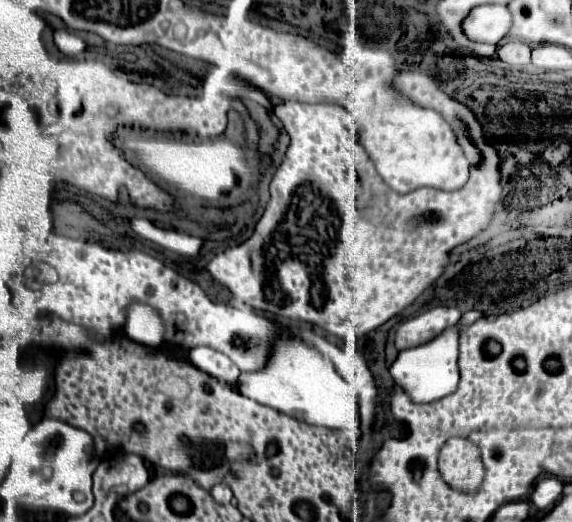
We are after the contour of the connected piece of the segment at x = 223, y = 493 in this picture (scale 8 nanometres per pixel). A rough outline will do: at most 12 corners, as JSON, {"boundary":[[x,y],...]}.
{"boundary":[[214,486],[210,490],[214,500],[230,504],[232,492],[228,486]]}

